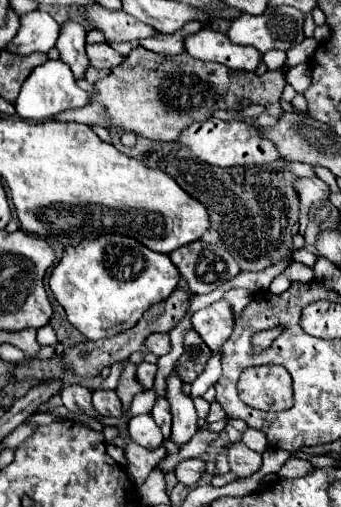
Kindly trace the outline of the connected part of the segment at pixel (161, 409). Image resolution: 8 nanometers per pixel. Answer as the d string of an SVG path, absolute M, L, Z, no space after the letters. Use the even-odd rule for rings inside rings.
M157 399L151 415L153 415L155 423L159 425L159 429L163 431L163 437L169 439L169 433L171 433L171 409L169 409L169 401L167 399Z

